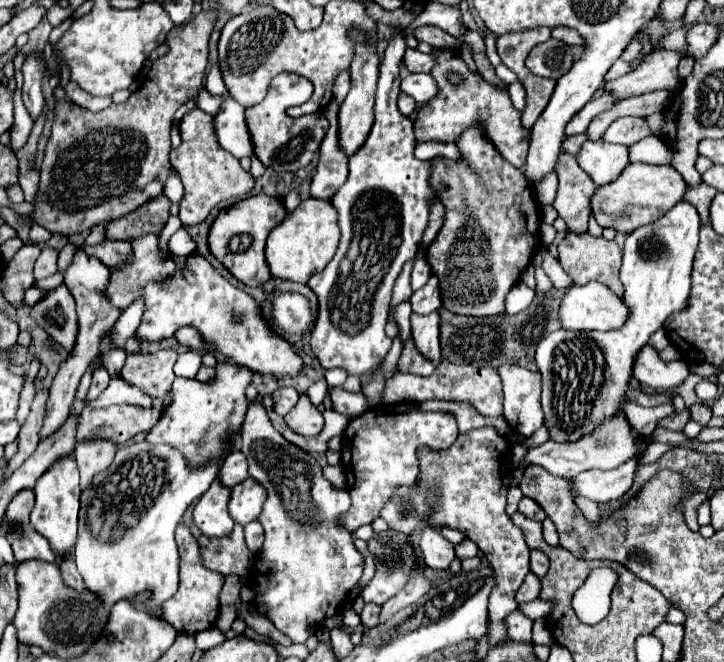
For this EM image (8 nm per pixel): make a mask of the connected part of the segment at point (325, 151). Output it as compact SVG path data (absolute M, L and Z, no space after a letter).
M330 102L324 116L328 118L330 128L320 146L320 160L310 182L310 196L330 200L348 178L348 156L338 142L338 104Z

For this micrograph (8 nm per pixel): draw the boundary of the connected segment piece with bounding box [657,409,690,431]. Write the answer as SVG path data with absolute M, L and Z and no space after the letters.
M688 409L683 410L680 413L674 413L672 416L668 416L666 418L662 418L662 420L658 421L657 426L662 428L667 428L672 431L682 431L685 424L690 419L690 413Z

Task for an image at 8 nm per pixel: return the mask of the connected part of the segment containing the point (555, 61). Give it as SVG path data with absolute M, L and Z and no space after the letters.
M550 38L548 42L542 42L532 48L526 58L526 68L530 68L530 72L534 72L536 76L558 80L570 70L572 62L574 60L568 44Z

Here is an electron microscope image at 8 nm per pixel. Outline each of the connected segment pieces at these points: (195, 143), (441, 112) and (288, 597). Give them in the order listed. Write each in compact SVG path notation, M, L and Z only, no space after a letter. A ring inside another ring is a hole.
M196 108L180 120L180 136L182 144L170 152L170 162L184 184L180 220L184 226L194 226L204 222L218 202L226 198L244 198L252 190L254 178L250 172L244 172L240 168L238 158L220 148L218 136L214 132L214 120L204 110Z
M438 52L440 64L436 64L432 76L440 84L440 96L436 100L430 100L424 104L416 118L414 118L414 132L418 142L426 140L440 140L440 142L456 142L456 136L468 128L470 124L482 124L486 136L494 142L494 146L500 150L500 154L516 168L522 168L528 142L530 142L530 130L522 126L522 112L518 112L504 88L496 84L488 84L478 74L472 74L466 64L460 60L458 52ZM448 74L458 74L462 80L460 84L452 84L448 80Z
M258 404L248 406L248 414L240 432L240 452L248 460L248 474L268 492L264 510L258 518L264 526L266 540L258 560L248 572L248 586L254 592L254 606L264 606L266 618L280 632L284 632L292 642L304 644L316 626L342 610L346 596L362 576L364 556L352 544L352 534L340 524L340 516L350 510L350 494L332 486L322 476L322 468L312 454L288 442L278 430L274 430L266 410Z

